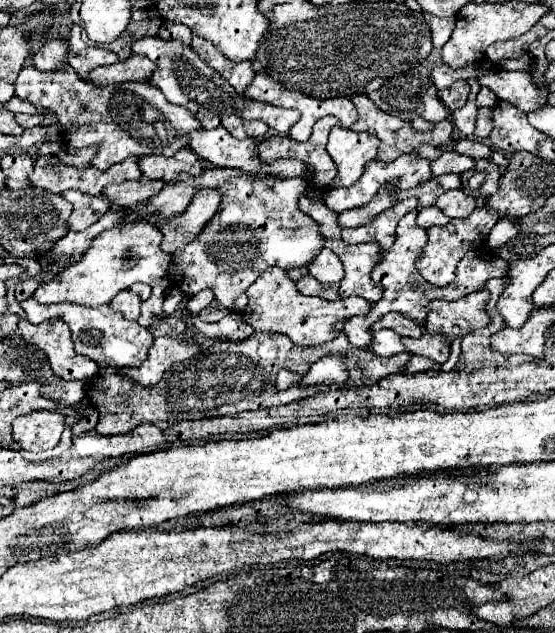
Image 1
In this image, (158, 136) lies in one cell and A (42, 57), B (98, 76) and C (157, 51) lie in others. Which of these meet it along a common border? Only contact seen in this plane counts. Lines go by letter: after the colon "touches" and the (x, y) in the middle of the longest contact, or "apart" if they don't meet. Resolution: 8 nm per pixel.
A: touches (49, 70)
B: touches (115, 83)
C: touches (177, 104)

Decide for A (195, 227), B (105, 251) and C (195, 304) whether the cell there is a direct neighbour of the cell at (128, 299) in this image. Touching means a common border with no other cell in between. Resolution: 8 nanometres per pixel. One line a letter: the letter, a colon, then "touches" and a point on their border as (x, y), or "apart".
A: apart
B: touches (118, 293)
C: apart

